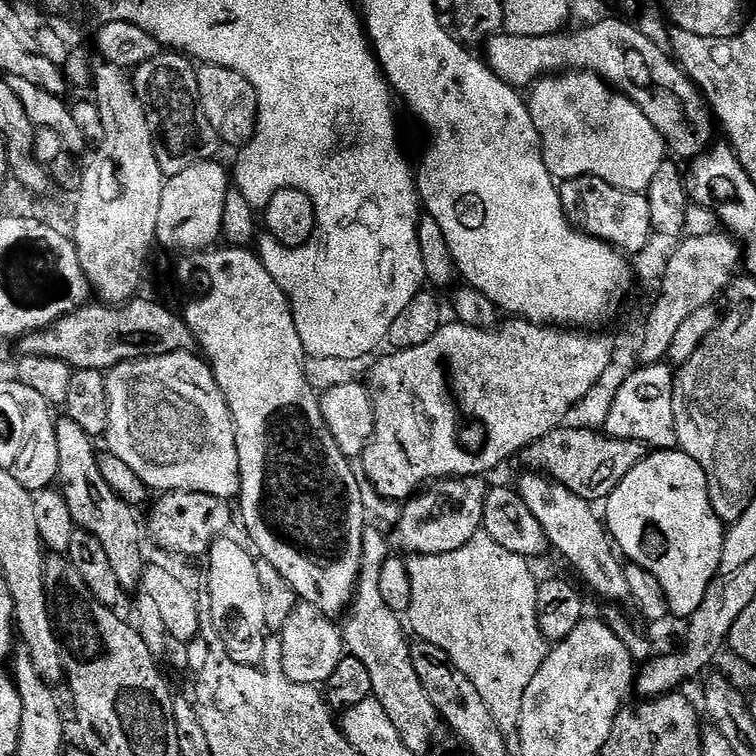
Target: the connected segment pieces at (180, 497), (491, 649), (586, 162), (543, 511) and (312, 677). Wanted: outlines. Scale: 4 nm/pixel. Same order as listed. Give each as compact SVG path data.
M165 492L163 495L159 497L160 501L157 502L156 505L153 503L151 505L152 508L152 517L147 517L146 520L146 528L150 533L151 539L152 536L157 540L158 543L161 544L162 547L165 548L168 552L177 552L180 556L204 556L207 557L209 553L211 553L212 548L216 545L216 541L227 537L229 535L228 527L232 524L232 507L233 505L229 503L229 501L223 500L222 498L218 498L214 494L198 494L197 492Z
M487 534L475 536L450 554L413 555L408 560L412 601L406 614L407 627L420 632L421 641L431 641L454 654L456 668L484 694L494 718L508 734L517 731L526 686L530 686L550 651L550 641L538 624L538 579L528 564L531 563L525 557L506 550L506 546L498 546Z
M566 72L543 77L531 85L526 103L534 118L534 126L540 135L540 145L544 151L544 161L550 174L563 182L579 176L597 176L610 186L618 186L627 192L647 193L658 166L666 158L666 145L662 134L642 114L635 102L623 92L617 92L608 81L594 72Z
M535 470L525 471L525 476L518 483L518 491L521 498L530 506L530 512L538 522L542 522L542 528L548 535L549 543L553 549L557 548L570 563L576 567L576 572L597 592L598 595L608 600L606 602L624 602L631 597L630 582L626 580L626 564L622 559L603 519L596 517L596 512L589 501L583 500L578 494L571 492L566 486L553 482L547 475Z
M297 603L296 609L278 632L286 678L299 684L320 686L327 682L334 670L338 670L338 662L346 655L346 649L341 629L336 623L333 617L327 616L313 604Z

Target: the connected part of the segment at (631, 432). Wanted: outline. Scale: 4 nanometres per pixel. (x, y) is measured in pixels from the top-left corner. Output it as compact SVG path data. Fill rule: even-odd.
M664 362L645 364L637 369L637 372L630 373L621 382L608 408L608 417L602 425L603 431L615 440L636 440L652 450L675 449L676 389L673 369Z

